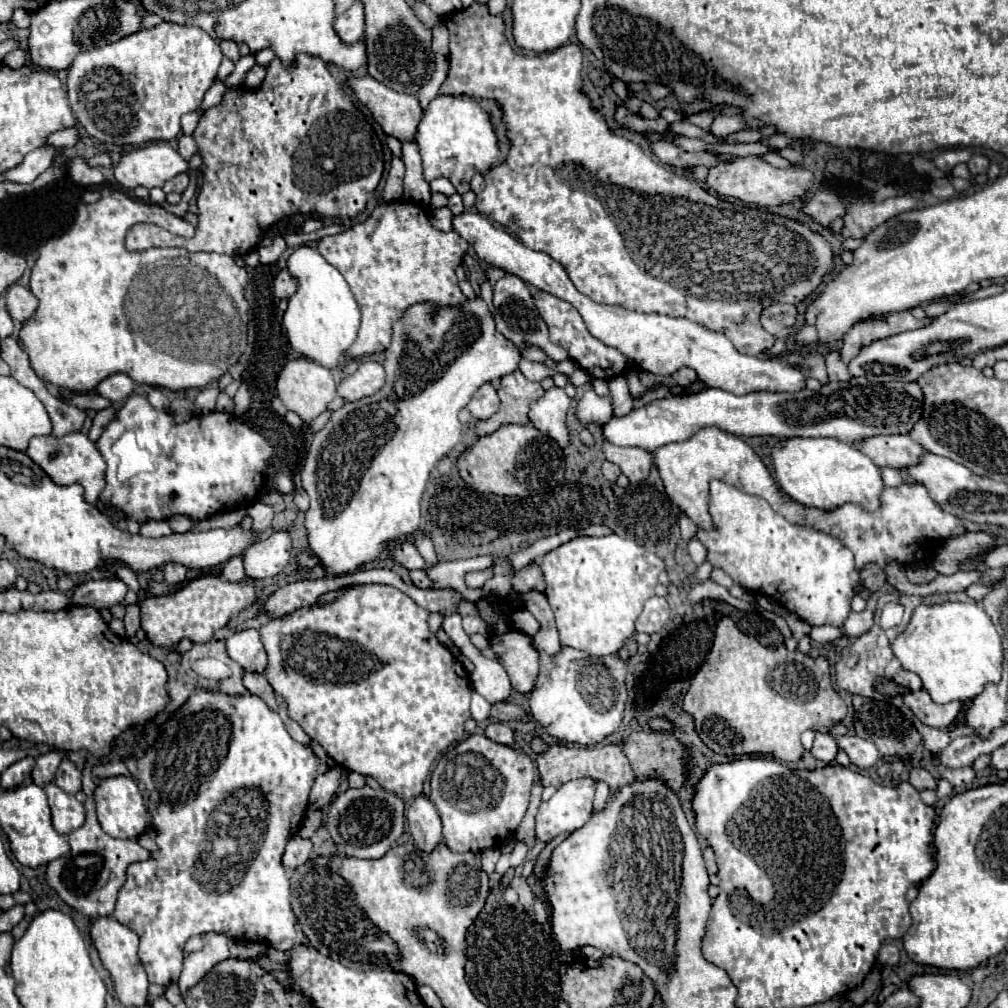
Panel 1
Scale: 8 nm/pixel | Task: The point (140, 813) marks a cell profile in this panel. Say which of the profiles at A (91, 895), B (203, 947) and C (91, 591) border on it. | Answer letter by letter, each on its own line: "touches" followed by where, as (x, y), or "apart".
A: touches (100, 824)
B: apart
C: apart

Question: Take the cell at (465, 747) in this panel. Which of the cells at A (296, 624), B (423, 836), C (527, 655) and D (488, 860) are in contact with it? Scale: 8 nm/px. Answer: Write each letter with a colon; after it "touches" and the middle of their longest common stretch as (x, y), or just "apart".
A: touches (441, 755)
B: touches (438, 815)
C: apart
D: touches (489, 847)

